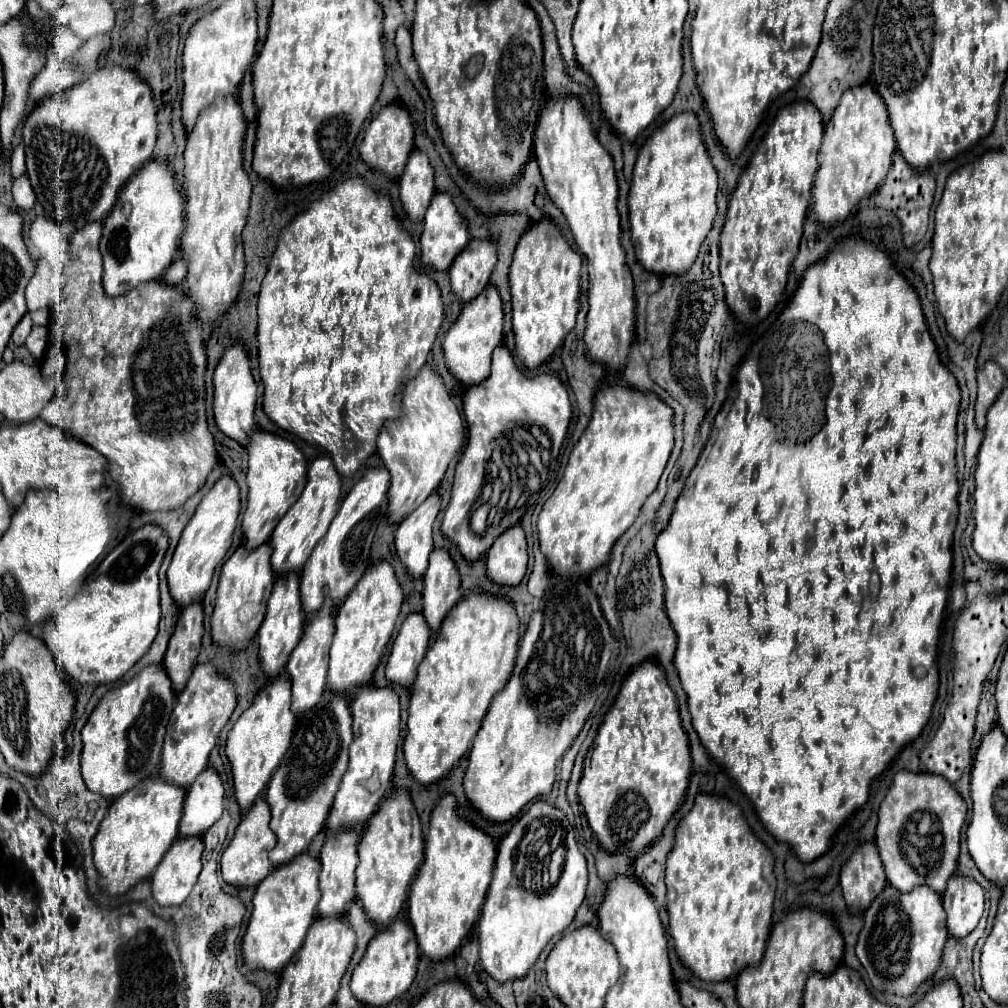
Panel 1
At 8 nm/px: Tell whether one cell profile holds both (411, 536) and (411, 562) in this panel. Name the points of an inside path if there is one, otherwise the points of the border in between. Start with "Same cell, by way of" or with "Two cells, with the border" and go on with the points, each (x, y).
Same cell, by way of (413, 560)

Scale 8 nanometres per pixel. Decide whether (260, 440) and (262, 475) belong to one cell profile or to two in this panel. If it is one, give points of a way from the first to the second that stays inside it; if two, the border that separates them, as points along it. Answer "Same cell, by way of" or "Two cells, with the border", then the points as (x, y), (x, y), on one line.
Same cell, by way of (261, 458)

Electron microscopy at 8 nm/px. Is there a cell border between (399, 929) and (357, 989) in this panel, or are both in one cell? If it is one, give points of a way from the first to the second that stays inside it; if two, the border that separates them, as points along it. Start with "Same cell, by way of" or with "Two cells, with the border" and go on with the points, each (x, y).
Same cell, by way of (385, 954), (377, 967)

